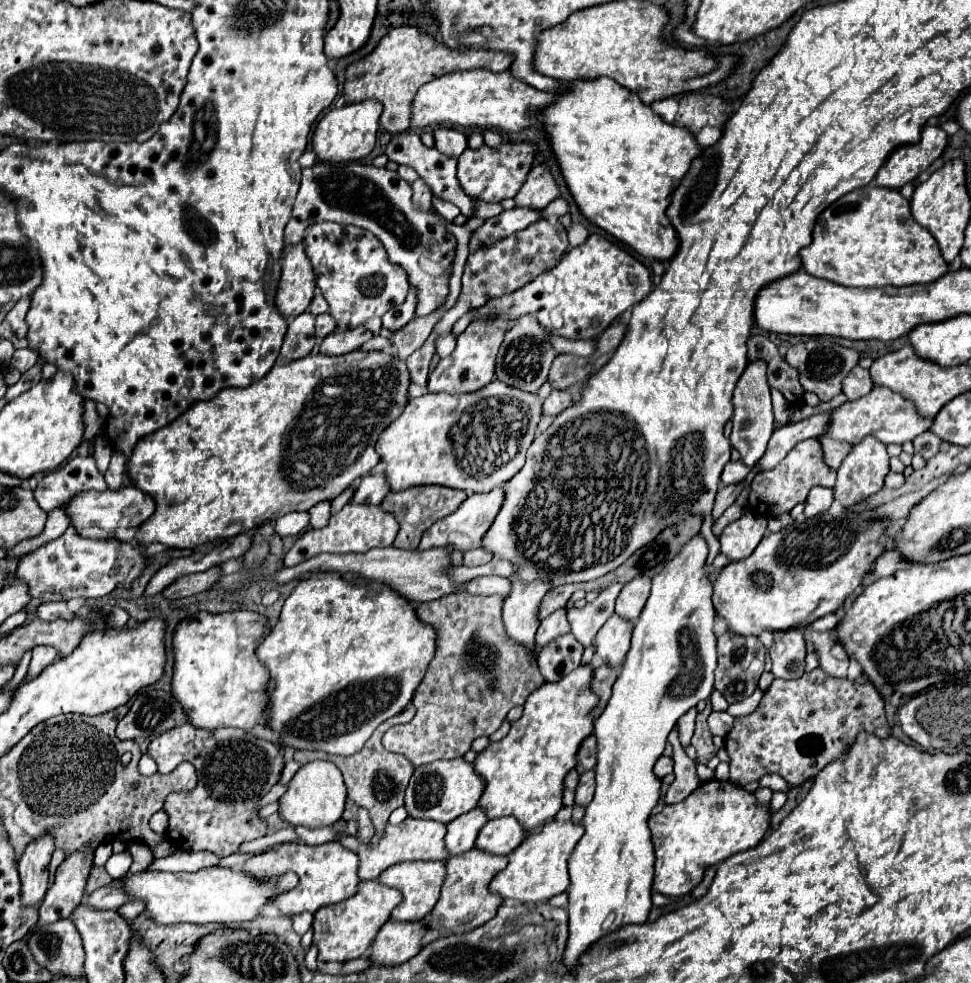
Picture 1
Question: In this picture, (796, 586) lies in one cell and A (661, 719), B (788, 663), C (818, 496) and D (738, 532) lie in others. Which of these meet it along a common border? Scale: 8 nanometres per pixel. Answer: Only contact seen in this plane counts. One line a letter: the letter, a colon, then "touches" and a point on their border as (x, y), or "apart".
A: touches (712, 597)
B: touches (790, 628)
C: touches (814, 516)
D: touches (752, 552)

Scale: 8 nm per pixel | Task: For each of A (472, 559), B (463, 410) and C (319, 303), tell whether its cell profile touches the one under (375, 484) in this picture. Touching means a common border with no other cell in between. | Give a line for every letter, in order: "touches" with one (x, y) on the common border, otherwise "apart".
A: apart
B: touches (386, 481)
C: apart

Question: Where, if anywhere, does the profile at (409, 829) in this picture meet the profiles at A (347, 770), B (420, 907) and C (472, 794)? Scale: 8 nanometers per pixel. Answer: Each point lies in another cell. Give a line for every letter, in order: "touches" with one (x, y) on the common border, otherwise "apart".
A: touches (380, 838)
B: touches (410, 860)
C: touches (427, 819)

